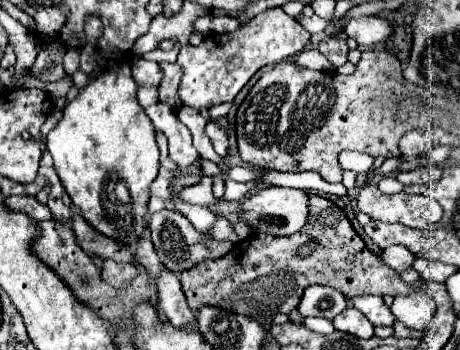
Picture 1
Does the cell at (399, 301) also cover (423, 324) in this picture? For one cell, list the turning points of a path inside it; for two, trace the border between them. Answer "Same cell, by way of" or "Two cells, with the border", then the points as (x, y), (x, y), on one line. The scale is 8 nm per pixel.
Same cell, by way of (411, 314)

